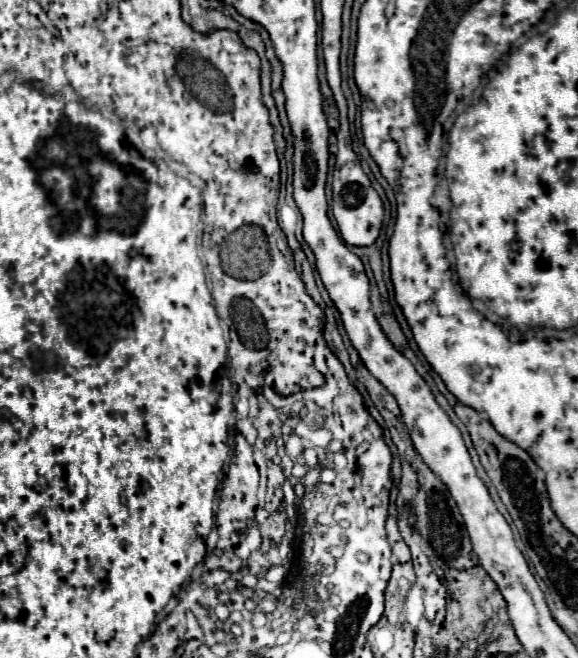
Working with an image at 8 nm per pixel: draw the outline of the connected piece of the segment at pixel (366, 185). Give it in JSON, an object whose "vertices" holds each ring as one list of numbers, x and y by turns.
{"vertices":[[338,133,338,155,334,165,334,181,332,181,332,215,338,223,342,239,348,245,366,247,372,245,382,229,384,221,384,205,380,195,372,189,370,179,362,171,356,153,350,147,350,135]]}

